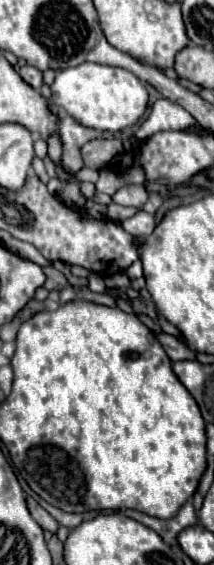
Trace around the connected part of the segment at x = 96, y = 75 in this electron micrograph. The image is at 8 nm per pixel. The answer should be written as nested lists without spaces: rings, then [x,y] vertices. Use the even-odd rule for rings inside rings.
[[[84,62],[60,70],[50,88],[52,88],[52,104],[62,106],[80,124],[106,132],[118,132],[134,126],[148,106],[146,86],[130,70],[106,64]]]

